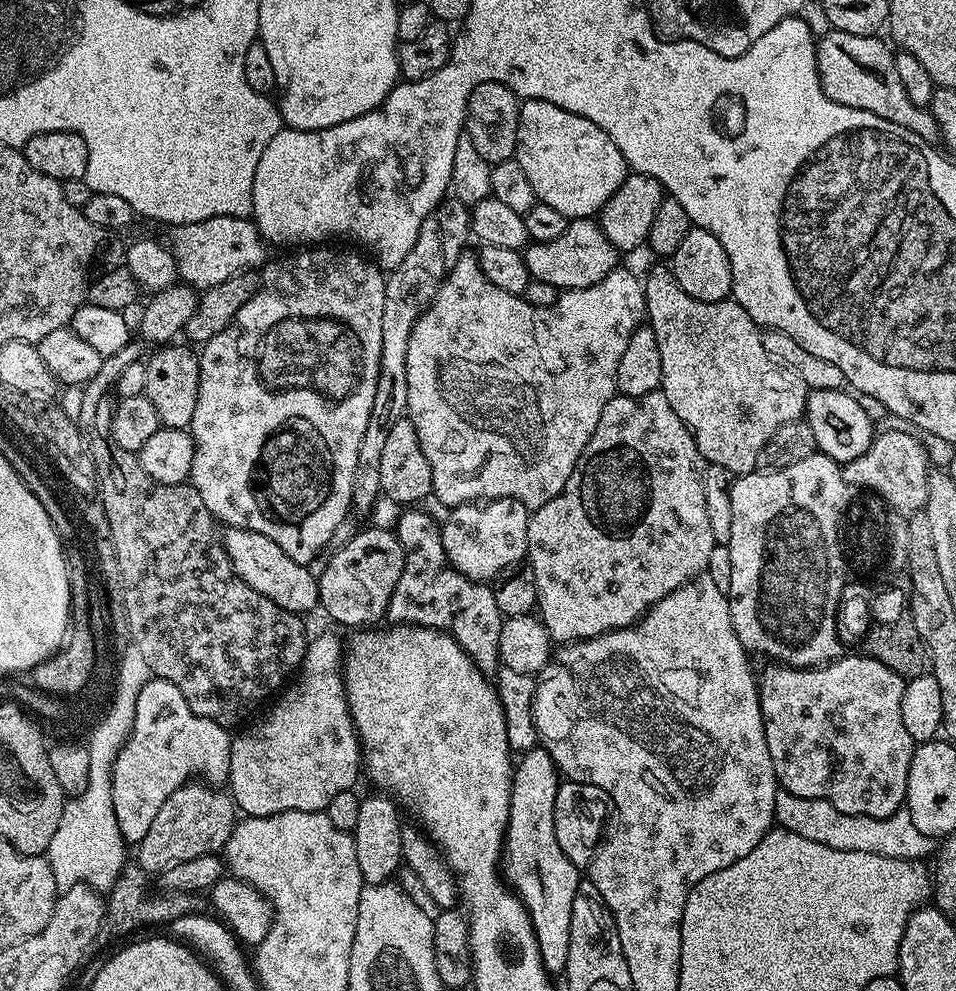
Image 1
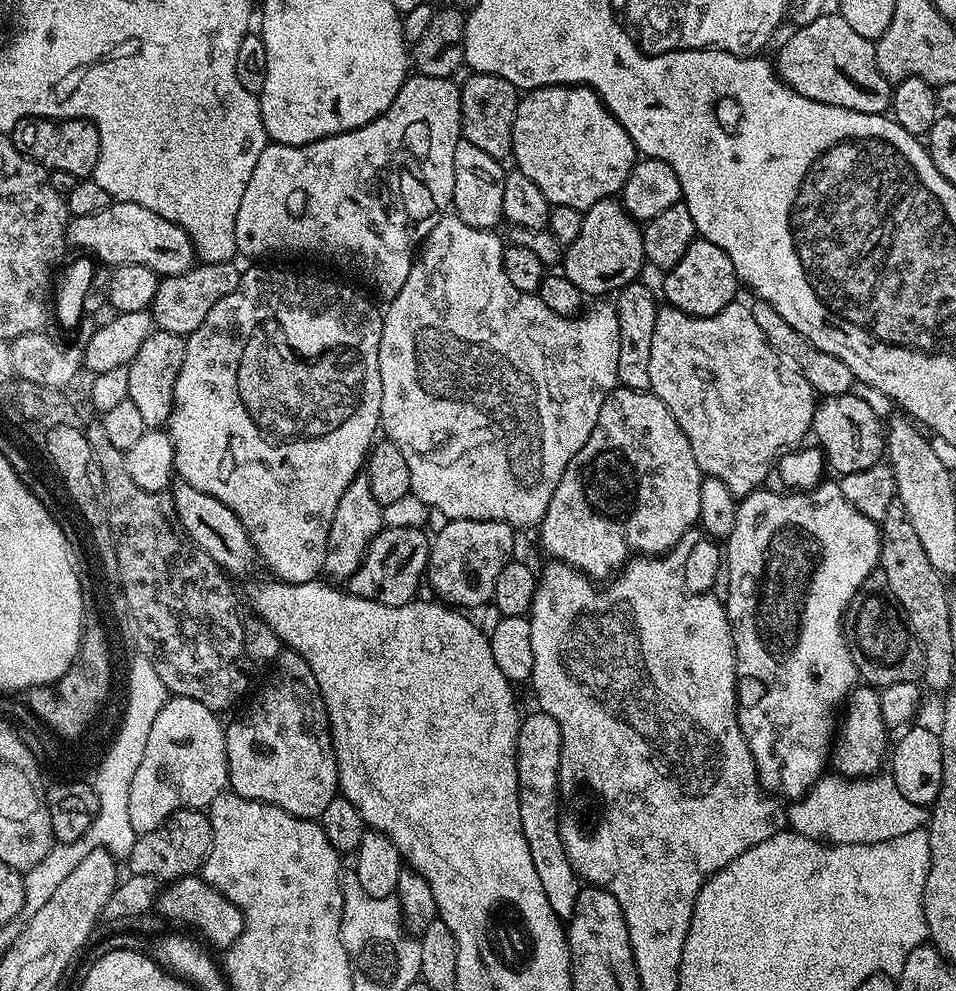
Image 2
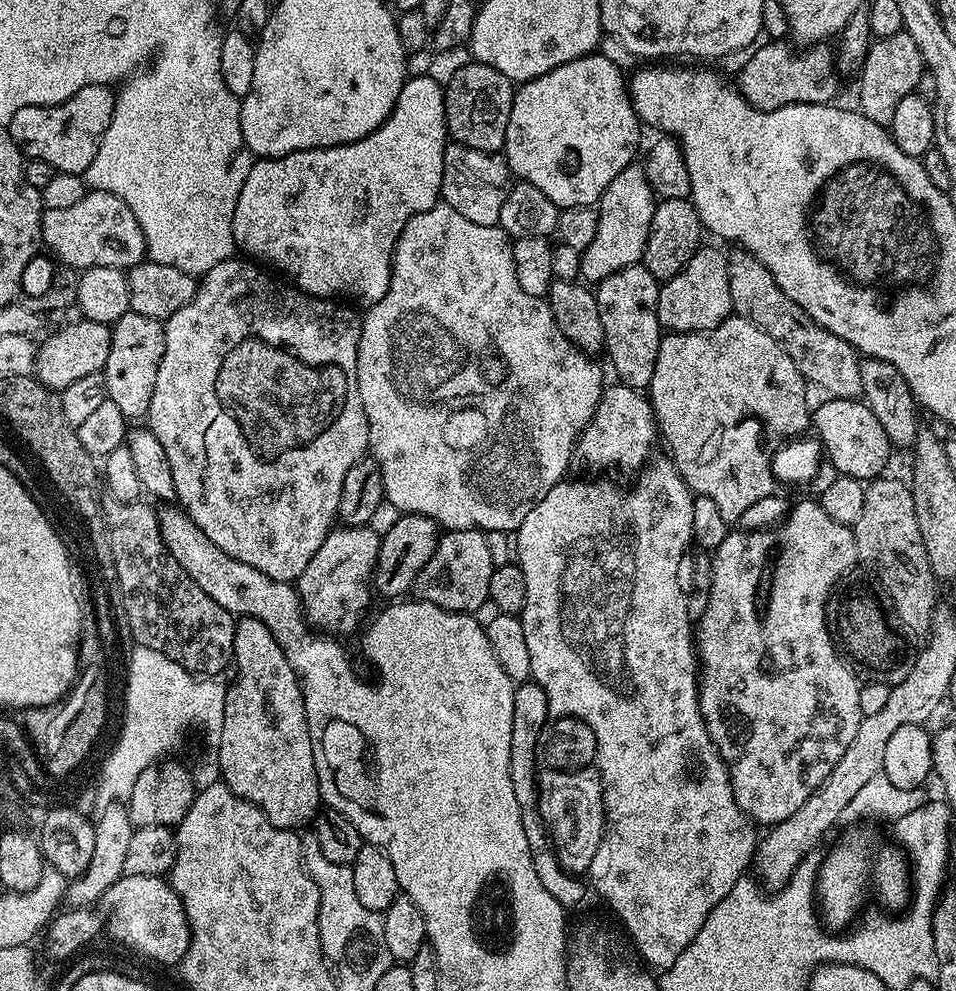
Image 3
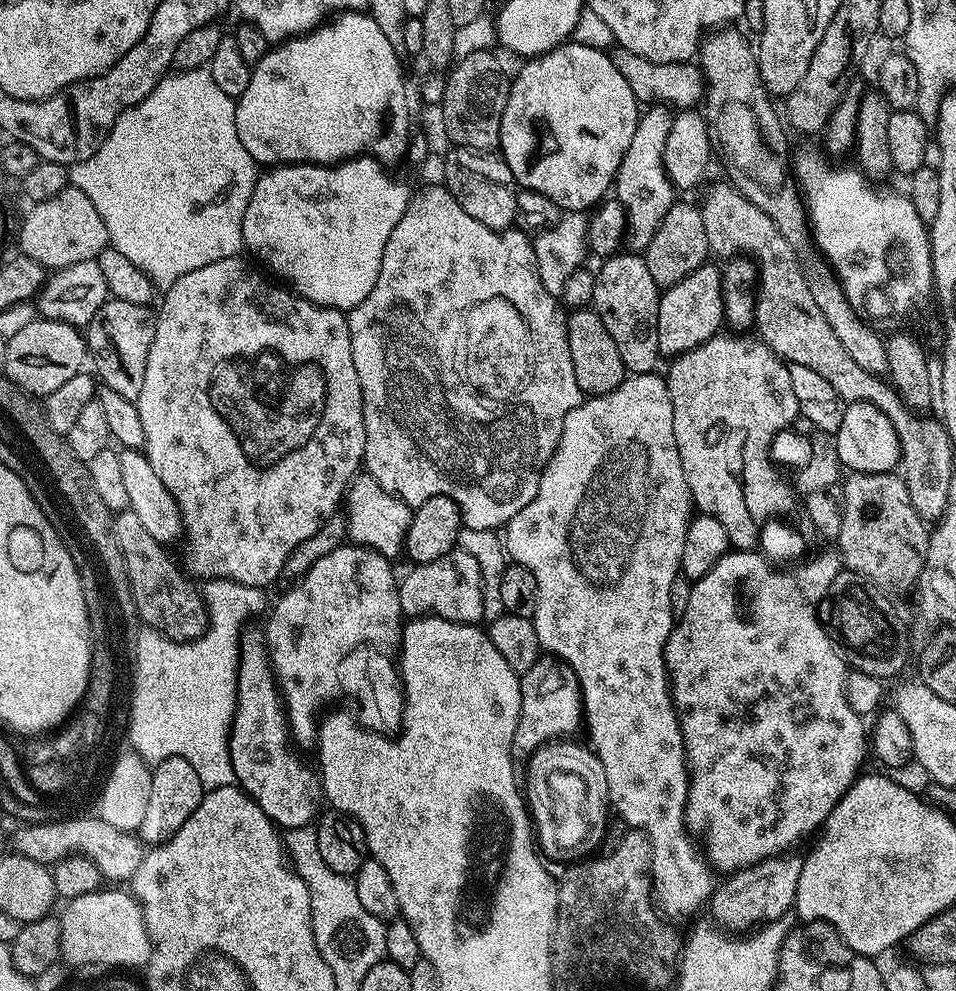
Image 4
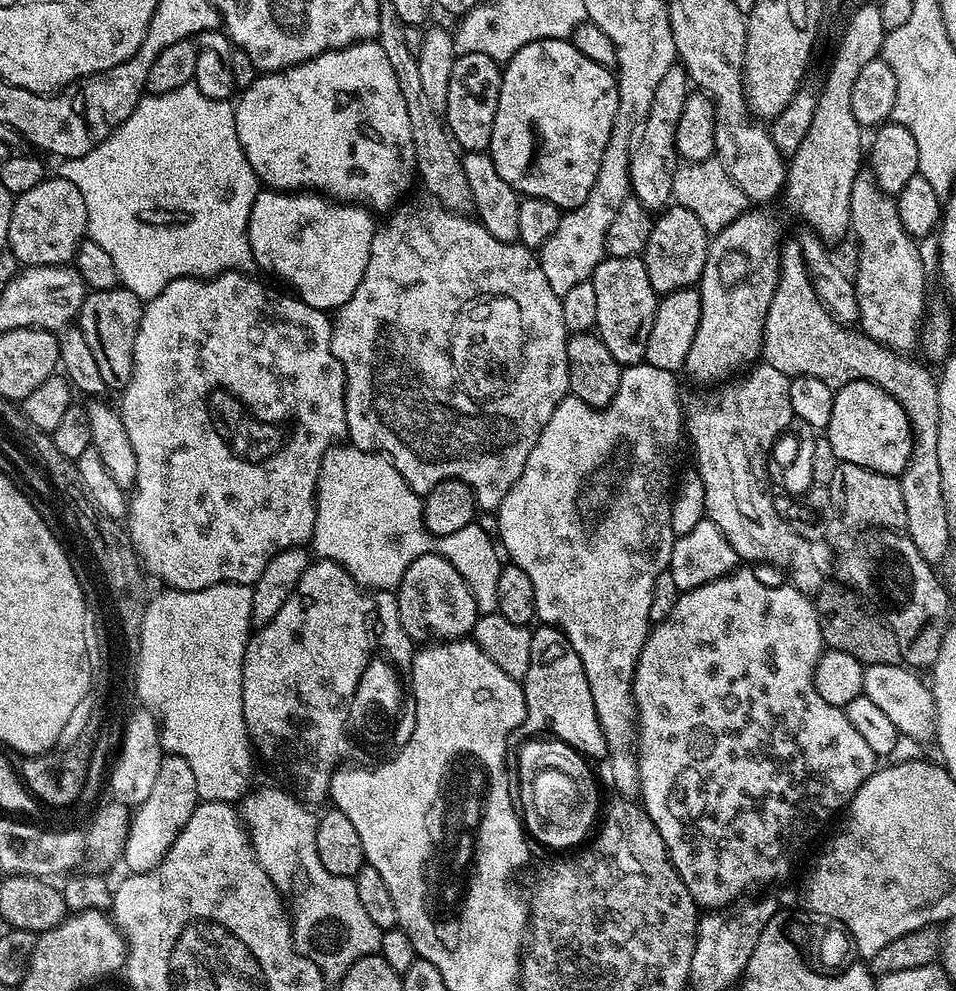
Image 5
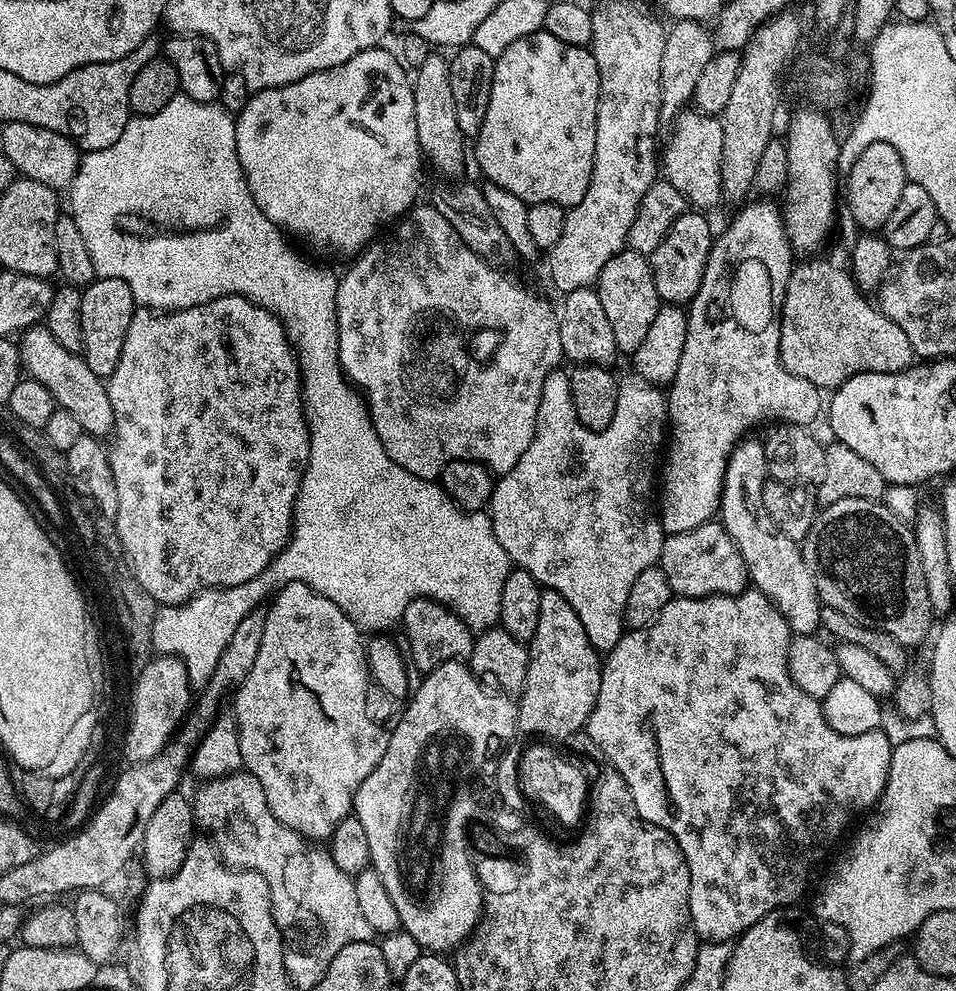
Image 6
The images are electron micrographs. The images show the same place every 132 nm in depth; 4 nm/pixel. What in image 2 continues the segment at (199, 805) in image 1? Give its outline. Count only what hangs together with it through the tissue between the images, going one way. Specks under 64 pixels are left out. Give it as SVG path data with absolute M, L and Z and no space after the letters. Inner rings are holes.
M183 808L168 817L162 826L158 826L149 832L141 832L137 835L134 846L130 850L128 857L126 857L126 864L128 864L129 868L127 871L134 876L138 874L153 876L153 878L161 882L171 882L183 876L191 876L203 869L204 860L208 857L208 851L211 845L212 827L208 821L207 811Z

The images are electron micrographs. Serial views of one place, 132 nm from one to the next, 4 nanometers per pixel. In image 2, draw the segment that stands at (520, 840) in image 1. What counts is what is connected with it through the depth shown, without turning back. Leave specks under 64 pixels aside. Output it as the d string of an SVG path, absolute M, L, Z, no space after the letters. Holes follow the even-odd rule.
M539 710L525 715L520 721L520 729L516 735L516 773L518 774L518 810L522 814L522 834L526 834L526 846L530 846L530 858L534 861L534 870L538 870L538 879L542 882L542 890L546 890L546 899L554 914L561 922L571 920L574 906L578 902L578 894L582 887L581 879L576 875L558 834L558 820L562 811L560 805L560 755L562 754L562 730L550 714Z

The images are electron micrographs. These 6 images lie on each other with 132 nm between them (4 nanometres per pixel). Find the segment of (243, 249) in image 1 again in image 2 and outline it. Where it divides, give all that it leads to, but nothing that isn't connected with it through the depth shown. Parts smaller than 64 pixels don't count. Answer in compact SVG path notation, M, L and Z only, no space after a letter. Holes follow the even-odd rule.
M125 200L106 206L106 210L98 210L98 214L71 217L68 242L73 249L81 248L78 249L81 253L95 258L101 265L141 264L150 266L161 278L182 274L198 260L192 240L182 226Z

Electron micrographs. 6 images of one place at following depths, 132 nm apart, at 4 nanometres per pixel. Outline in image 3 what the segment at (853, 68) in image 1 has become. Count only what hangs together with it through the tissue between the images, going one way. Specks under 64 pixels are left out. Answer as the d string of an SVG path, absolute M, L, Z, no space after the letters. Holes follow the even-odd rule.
M773 39L762 50L758 50L754 58L739 72L738 87L741 96L746 98L746 102L750 102L750 106L763 112L778 110L791 104L831 105L835 101L832 99L836 96L836 87L839 86L841 77L838 75L833 49L827 47L827 43L821 42L797 50L783 39Z

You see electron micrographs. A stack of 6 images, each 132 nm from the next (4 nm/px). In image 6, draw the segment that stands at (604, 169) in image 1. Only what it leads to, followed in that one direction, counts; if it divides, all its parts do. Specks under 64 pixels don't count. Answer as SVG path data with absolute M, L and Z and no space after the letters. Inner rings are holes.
M545 30L534 32L529 36L519 38L508 46L504 53L495 57L492 66L492 85L490 86L490 106L486 106L486 122L482 122L482 130L474 138L476 144L476 164L485 177L487 183L502 186L502 190L510 190L510 194L518 194L527 204L538 202L554 202L571 206L582 202L586 190L592 181L592 167L594 166L594 146L596 145L596 115L600 101L600 79L598 66L587 47L570 45L559 41L554 34Z

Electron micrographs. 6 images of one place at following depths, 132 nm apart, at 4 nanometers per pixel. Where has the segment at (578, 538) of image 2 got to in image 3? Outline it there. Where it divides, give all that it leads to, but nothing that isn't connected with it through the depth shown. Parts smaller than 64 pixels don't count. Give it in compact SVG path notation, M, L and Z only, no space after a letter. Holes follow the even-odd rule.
M612 382L605 387L590 422L580 433L575 455L579 459L581 456L592 468L617 468L620 472L636 472L653 459L652 447L656 440L658 444L656 415L652 413L651 399L641 389Z

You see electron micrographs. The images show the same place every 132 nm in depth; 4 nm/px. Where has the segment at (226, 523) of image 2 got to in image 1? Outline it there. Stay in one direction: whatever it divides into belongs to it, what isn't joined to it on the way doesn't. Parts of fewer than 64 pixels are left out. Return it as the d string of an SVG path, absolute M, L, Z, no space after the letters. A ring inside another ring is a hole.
M225 527L222 532L222 543L238 578L246 582L258 594L282 606L288 612L305 614L320 602L320 585L313 569L306 564L294 562L278 542L266 538L266 534L258 534L249 528Z

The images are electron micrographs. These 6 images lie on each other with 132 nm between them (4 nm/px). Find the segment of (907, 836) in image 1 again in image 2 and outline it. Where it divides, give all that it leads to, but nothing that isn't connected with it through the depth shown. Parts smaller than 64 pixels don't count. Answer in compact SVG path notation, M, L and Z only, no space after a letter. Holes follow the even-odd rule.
M826 774L799 800L791 801L786 810L787 825L811 840L840 845L862 845L888 841L929 823L929 809L910 802L898 790L890 774L845 778Z

